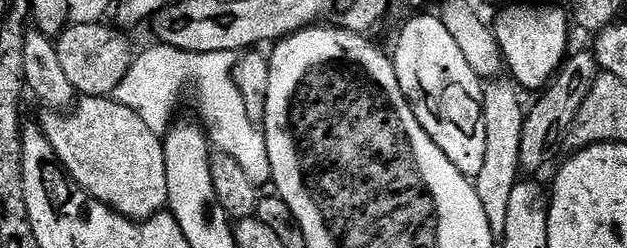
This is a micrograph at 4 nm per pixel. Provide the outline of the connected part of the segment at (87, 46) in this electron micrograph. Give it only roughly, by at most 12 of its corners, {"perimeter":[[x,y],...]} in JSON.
{"perimeter":[[102,22],[57,37],[60,67],[82,96],[110,96],[130,40]]}

